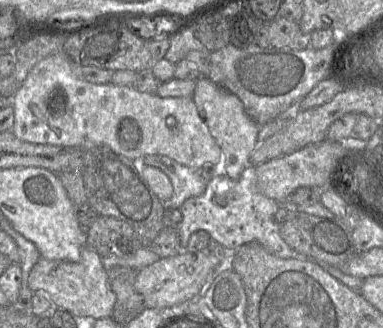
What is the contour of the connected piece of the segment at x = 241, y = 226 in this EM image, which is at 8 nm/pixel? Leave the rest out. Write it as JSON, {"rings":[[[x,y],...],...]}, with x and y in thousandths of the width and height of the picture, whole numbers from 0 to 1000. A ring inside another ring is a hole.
{"rings":[[[648,506],[616,549],[587,534],[567,534],[543,552],[530,591],[496,601],[478,616],[467,634],[475,671],[460,692],[470,716],[470,768],[486,765],[501,710],[533,701],[554,732],[598,768],[653,738],[674,738],[700,768],[728,787],[747,790],[765,777],[789,777],[736,729],[728,710],[731,686],[718,674],[718,649],[731,622],[674,582],[666,509]]]}

